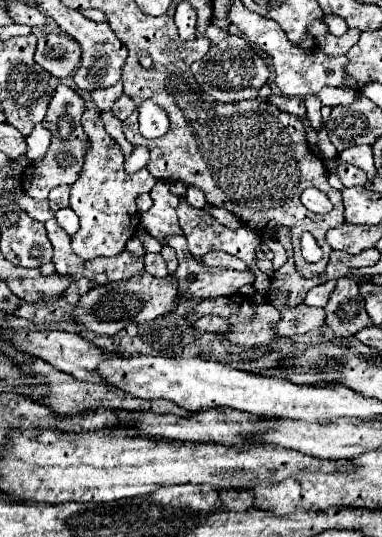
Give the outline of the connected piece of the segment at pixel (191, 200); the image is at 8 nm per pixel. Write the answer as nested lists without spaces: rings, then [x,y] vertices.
[[[189,187],[187,189],[187,193],[185,193],[185,197],[183,197],[191,207],[195,207],[195,209],[201,209],[207,201],[205,201],[205,195],[203,195],[203,191],[197,191],[195,187]]]

